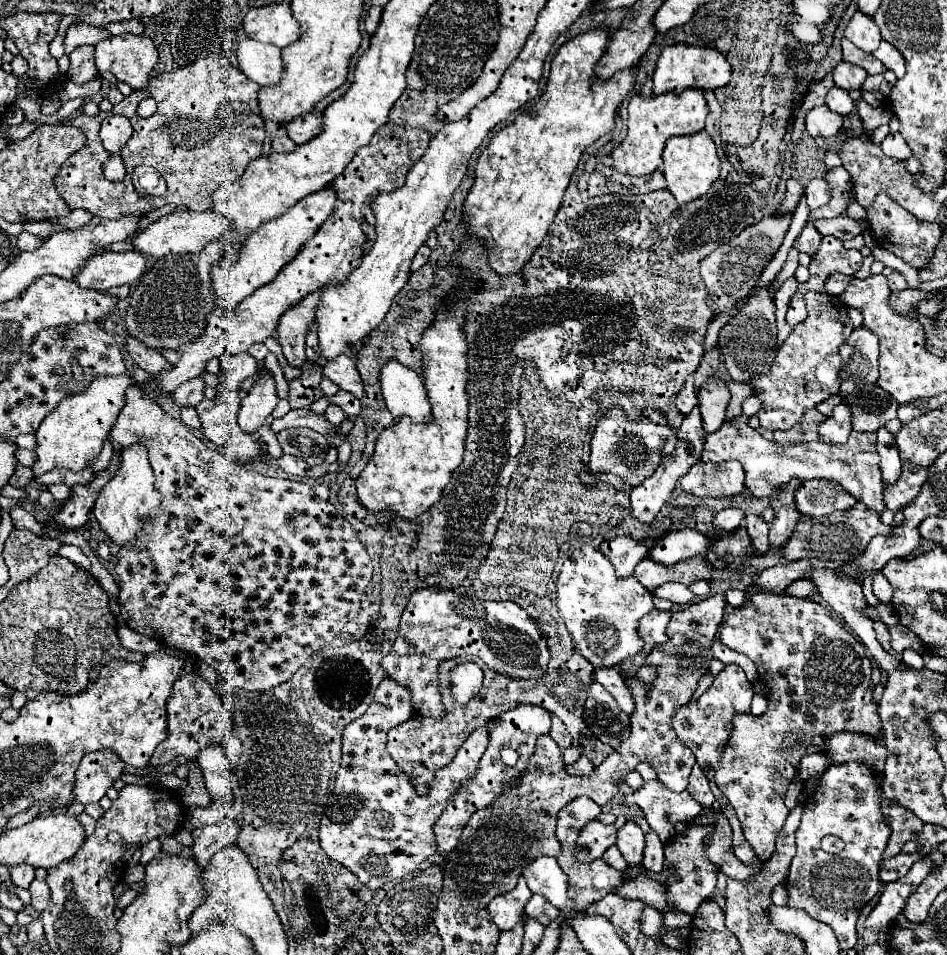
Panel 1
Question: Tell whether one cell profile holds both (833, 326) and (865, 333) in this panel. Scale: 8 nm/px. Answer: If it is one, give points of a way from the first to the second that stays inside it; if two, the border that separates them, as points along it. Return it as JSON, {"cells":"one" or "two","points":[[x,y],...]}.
{"cells":"two","points":[[840,394],[842,386],[840,347],[847,341],[854,328]]}

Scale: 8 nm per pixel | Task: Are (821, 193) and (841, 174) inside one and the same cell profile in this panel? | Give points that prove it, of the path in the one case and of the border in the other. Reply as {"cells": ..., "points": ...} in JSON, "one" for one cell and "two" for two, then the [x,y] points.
{"cells":"two","points":[[811,211],[822,208],[831,201],[831,187],[830,184],[827,182],[825,175]]}

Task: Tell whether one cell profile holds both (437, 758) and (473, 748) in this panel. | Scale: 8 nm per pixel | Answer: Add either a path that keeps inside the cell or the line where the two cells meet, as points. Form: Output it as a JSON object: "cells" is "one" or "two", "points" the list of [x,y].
{"cells":"two","points":[[434,778],[435,772],[453,761],[455,754],[465,743],[467,736],[470,736],[471,732],[477,729]]}

